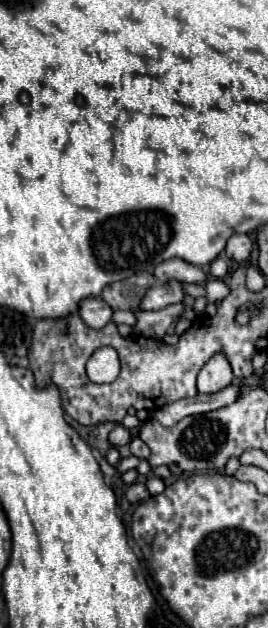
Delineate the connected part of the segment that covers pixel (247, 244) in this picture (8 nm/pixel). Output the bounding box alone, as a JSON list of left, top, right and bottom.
[226,234,252,252]

